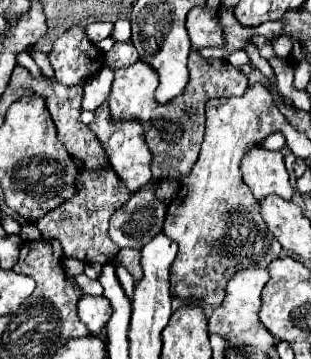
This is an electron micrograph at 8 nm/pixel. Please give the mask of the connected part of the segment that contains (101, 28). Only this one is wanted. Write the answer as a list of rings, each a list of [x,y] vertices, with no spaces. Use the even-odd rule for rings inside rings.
[[[95,22],[95,24],[87,26],[87,36],[93,44],[97,44],[103,38],[111,36],[111,32],[113,32],[113,22]]]

